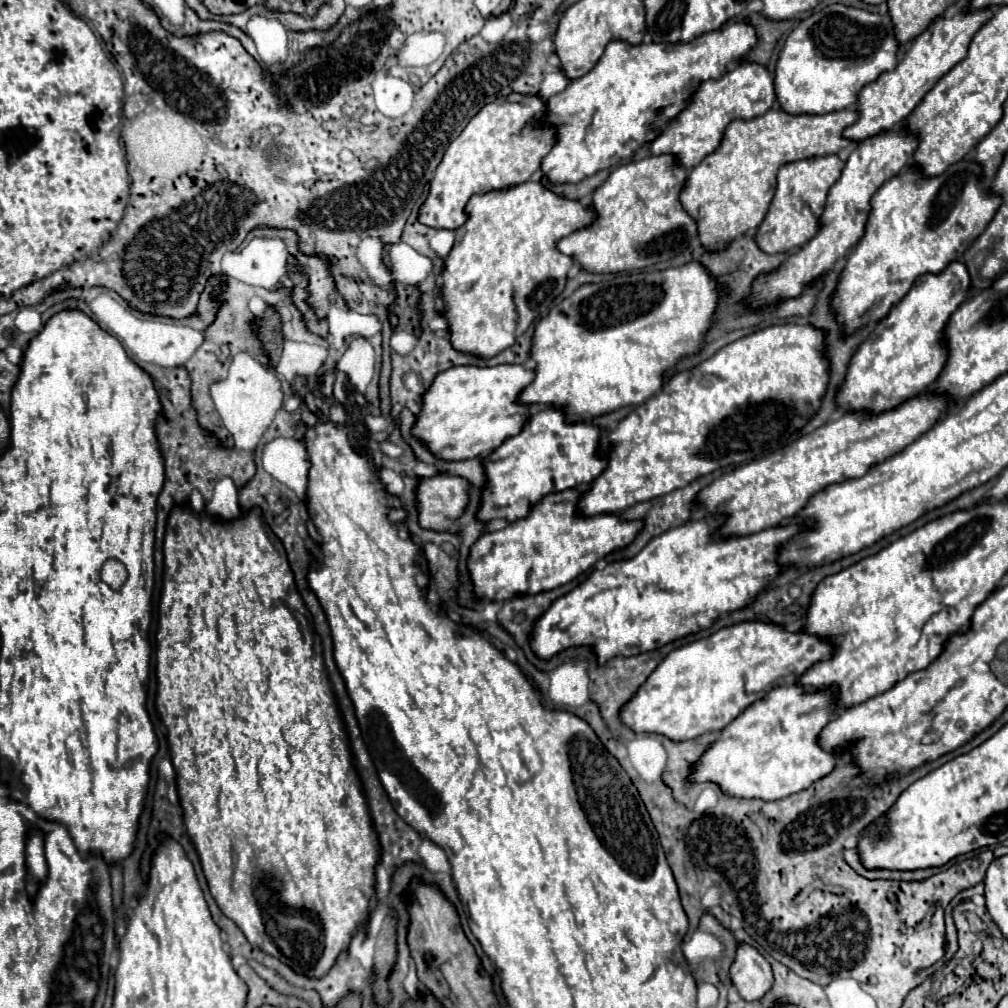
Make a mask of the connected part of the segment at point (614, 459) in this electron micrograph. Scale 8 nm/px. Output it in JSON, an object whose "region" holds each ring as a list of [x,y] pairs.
{"region":[[[776,324],[776,326],[768,326],[764,330],[758,330],[754,334],[748,334],[728,346],[724,346],[722,350],[718,350],[712,358],[700,362],[696,368],[688,370],[688,372],[680,372],[676,374],[654,398],[646,400],[644,404],[640,404],[634,412],[630,412],[624,420],[620,420],[616,430],[608,430],[602,436],[602,450],[608,452],[608,468],[590,484],[588,494],[584,494],[584,498],[580,500],[580,512],[584,516],[596,516],[596,514],[616,514],[622,512],[638,502],[644,500],[652,500],[656,496],[664,496],[672,490],[684,488],[686,484],[690,484],[692,480],[696,480],[698,476],[706,476],[714,470],[720,470],[724,466],[730,464],[746,464],[750,460],[768,456],[770,452],[782,450],[784,444],[790,444],[788,440],[798,434],[820,410],[822,406],[822,398],[828,390],[828,382],[830,382],[830,360],[826,358],[826,346],[824,346],[824,338],[826,338],[826,330],[820,330],[812,324]]]}

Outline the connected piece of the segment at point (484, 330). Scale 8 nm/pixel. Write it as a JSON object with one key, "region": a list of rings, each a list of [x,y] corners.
{"region":[[[522,182],[518,186],[510,186],[506,190],[490,190],[490,192],[484,192],[484,194],[476,194],[470,198],[468,206],[466,206],[466,212],[468,212],[468,222],[464,226],[460,226],[456,230],[456,242],[444,262],[444,272],[442,272],[442,278],[444,278],[444,288],[440,290],[442,298],[446,300],[446,320],[450,322],[450,330],[452,330],[452,346],[456,346],[456,350],[472,350],[472,354],[480,354],[482,358],[492,358],[496,354],[500,354],[502,350],[510,348],[516,338],[520,334],[524,334],[528,330],[528,326],[538,318],[542,316],[544,312],[550,310],[552,302],[564,292],[566,288],[566,280],[568,280],[568,270],[574,266],[574,258],[572,256],[566,256],[558,250],[558,242],[560,238],[576,232],[576,230],[582,230],[582,228],[588,228],[592,226],[592,222],[596,220],[596,212],[592,208],[592,204],[582,204],[580,200],[568,200],[556,192],[550,192],[542,182]]]}

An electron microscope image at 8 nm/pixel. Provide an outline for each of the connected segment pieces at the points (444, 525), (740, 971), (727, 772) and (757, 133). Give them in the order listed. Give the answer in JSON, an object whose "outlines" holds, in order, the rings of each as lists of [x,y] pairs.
{"outlines":[[[[436,474],[424,478],[416,492],[420,526],[436,532],[450,530],[470,500],[470,482],[462,476]]],[[[740,942],[736,948],[736,956],[730,966],[730,978],[744,1000],[762,998],[774,980],[768,960],[746,942]]],[[[786,684],[770,690],[764,698],[748,706],[734,722],[730,722],[722,730],[722,736],[712,744],[712,750],[704,754],[704,762],[700,762],[700,782],[716,782],[726,794],[760,800],[780,800],[806,790],[816,780],[828,776],[834,770],[836,760],[846,750],[846,746],[838,746],[832,752],[828,752],[818,742],[824,726],[838,714],[838,696],[838,686],[806,692],[800,684]]],[[[772,108],[762,116],[756,116],[752,120],[732,120],[724,132],[724,140],[720,148],[706,156],[696,168],[690,170],[688,182],[680,194],[684,210],[692,214],[698,222],[700,230],[700,240],[708,248],[724,248],[732,238],[760,226],[764,220],[768,206],[774,198],[776,190],[776,174],[780,166],[788,162],[796,162],[802,158],[812,158],[812,156],[828,156],[828,154],[838,154],[840,150],[848,148],[852,140],[844,138],[844,130],[858,120],[858,110],[856,108],[844,108],[828,114],[788,114],[782,108]]]]}

